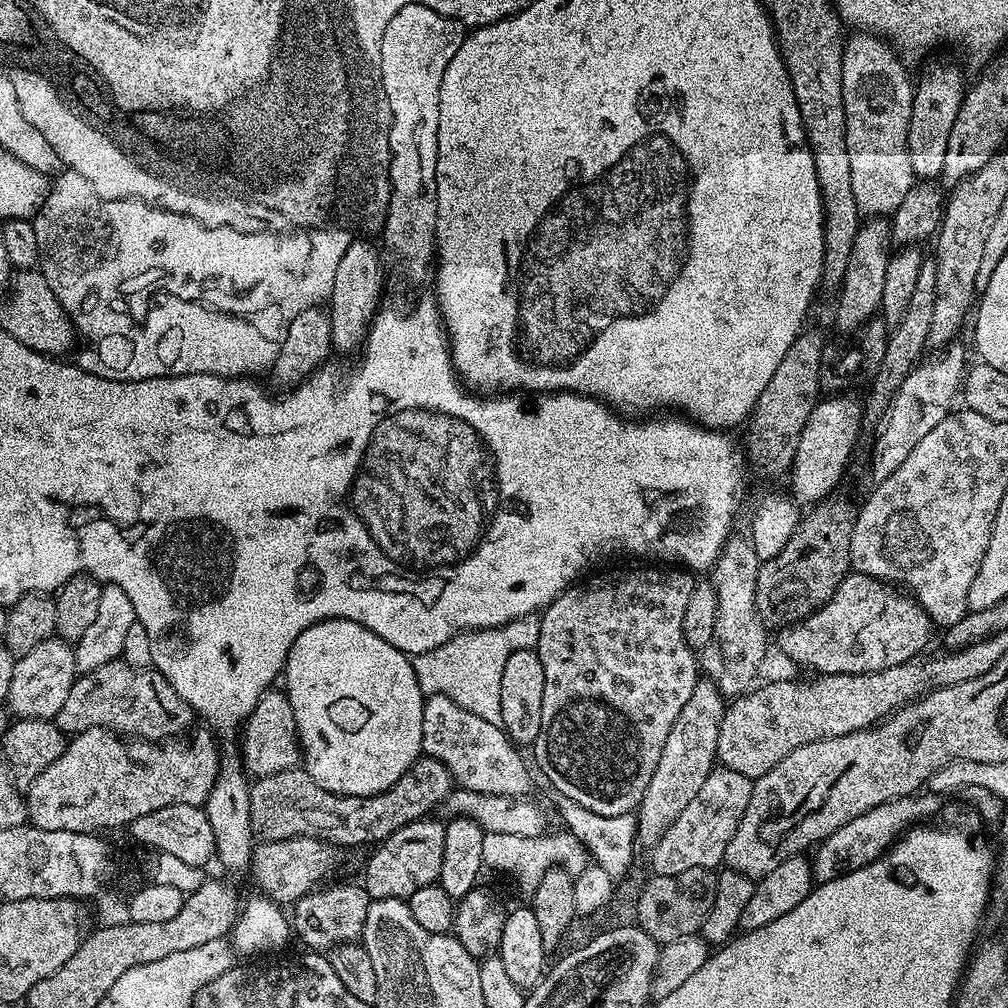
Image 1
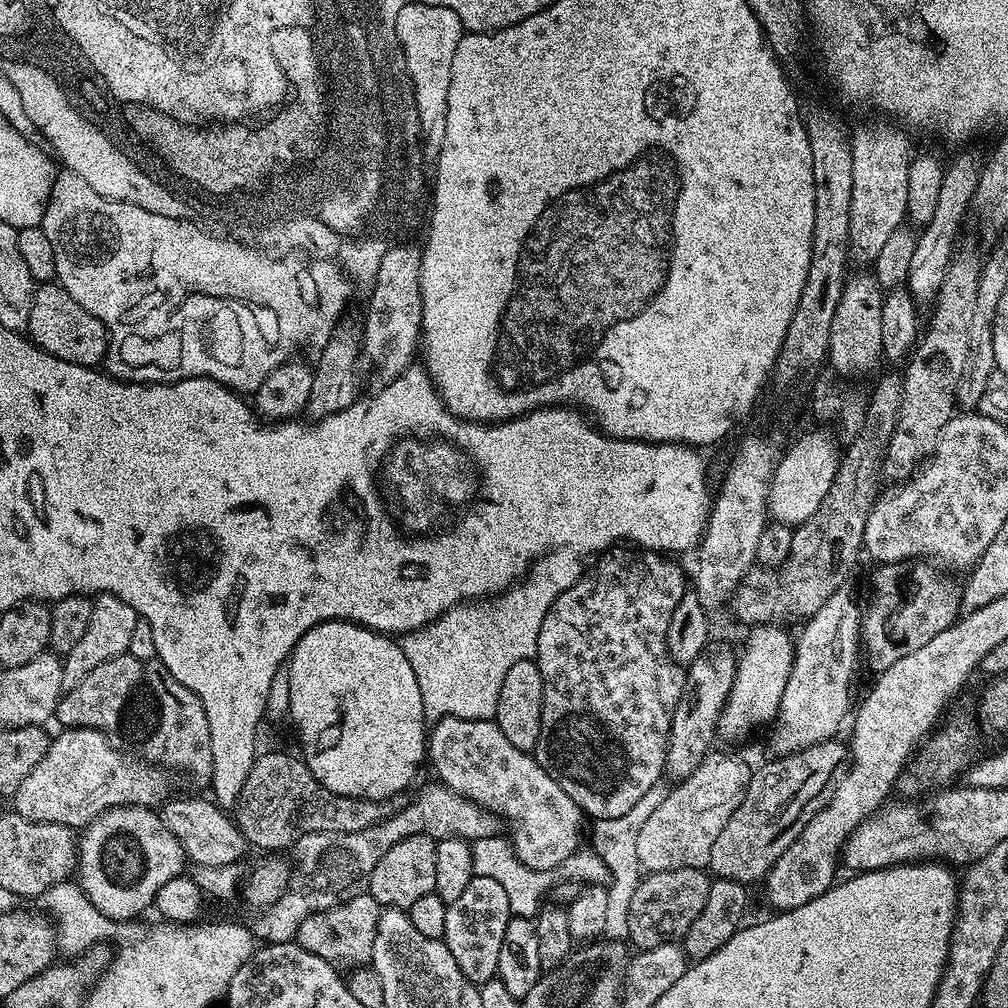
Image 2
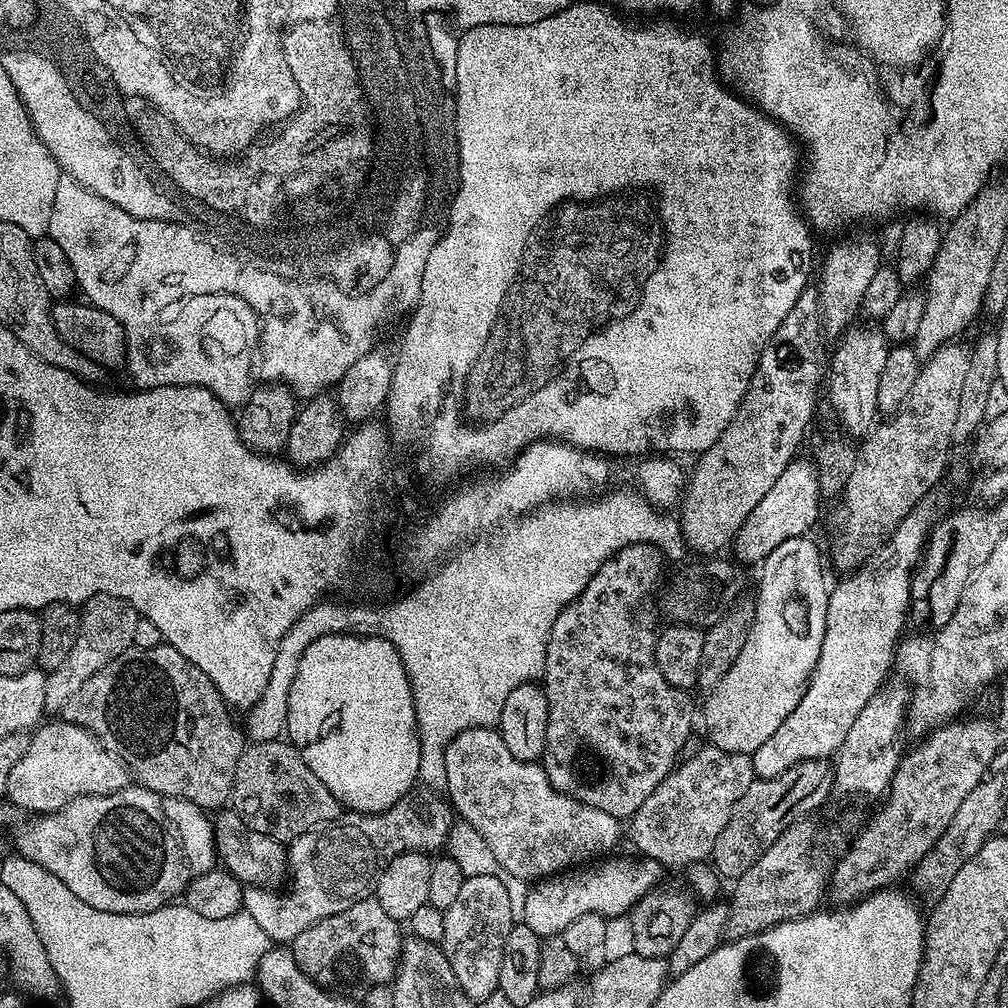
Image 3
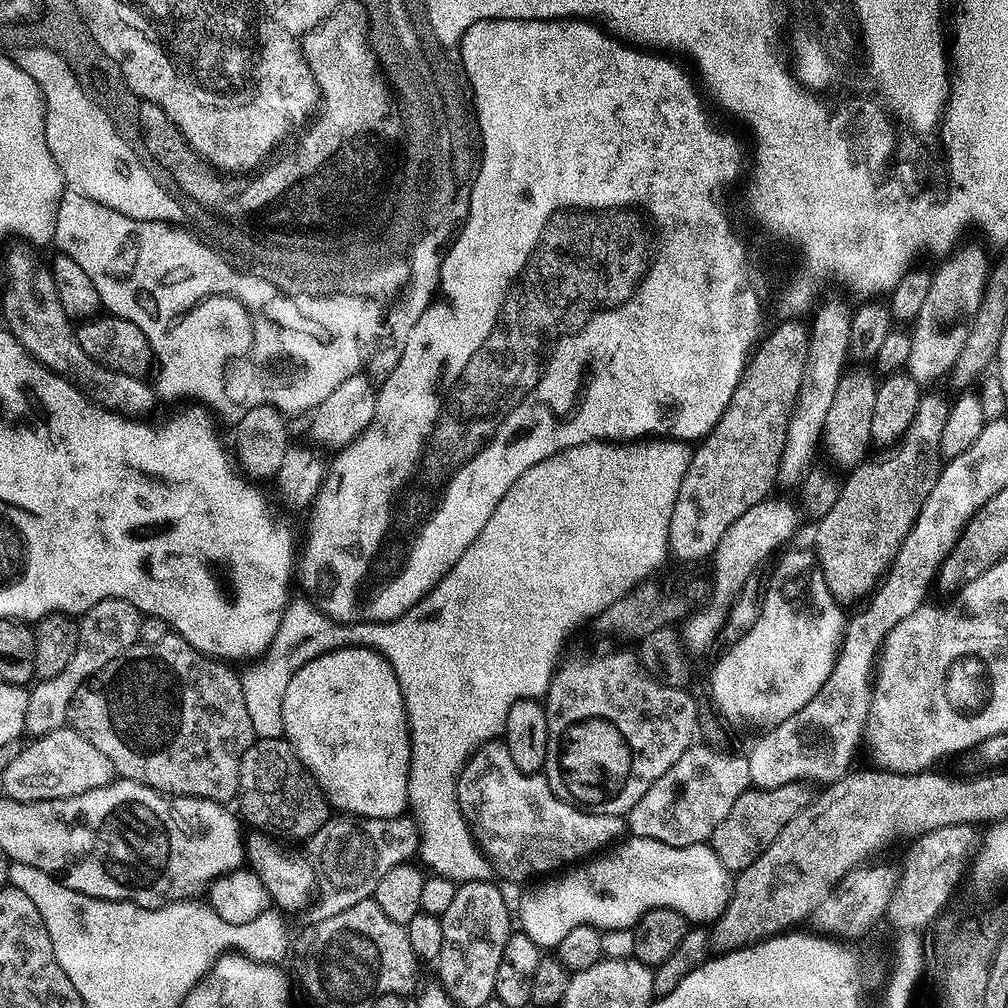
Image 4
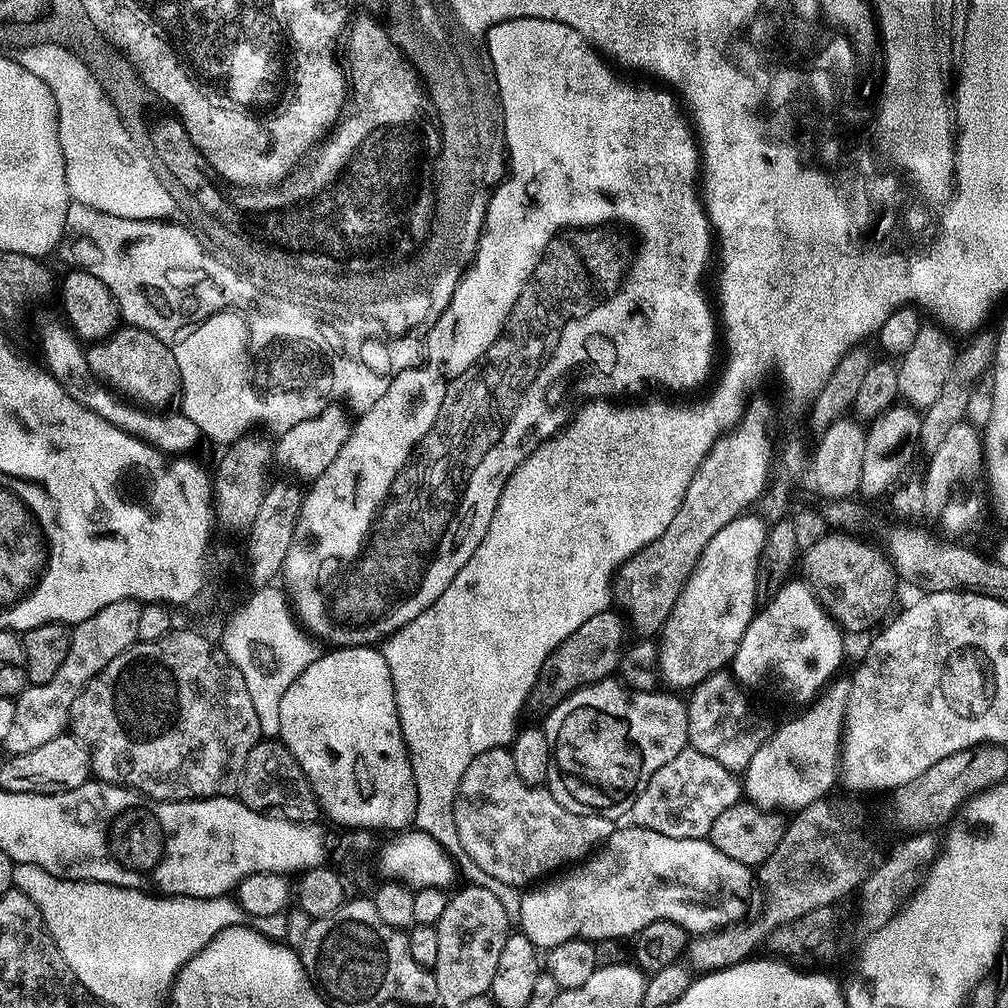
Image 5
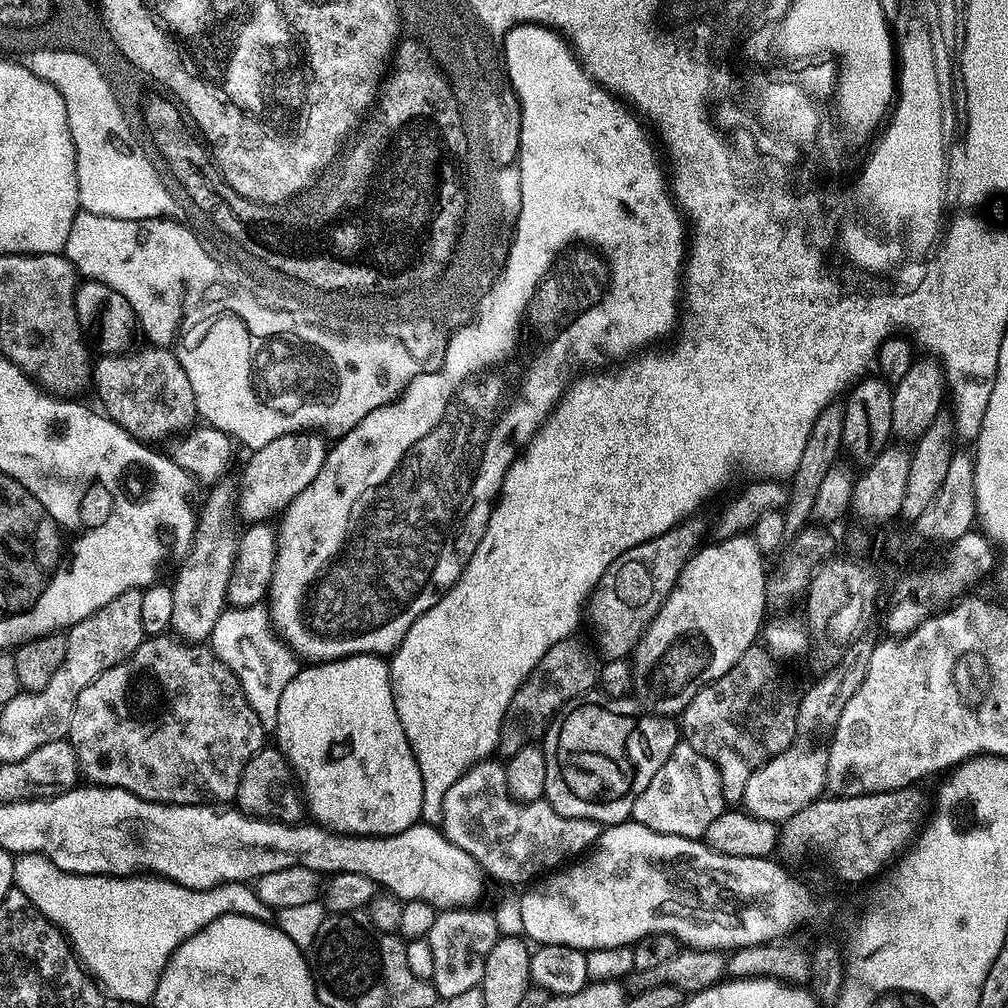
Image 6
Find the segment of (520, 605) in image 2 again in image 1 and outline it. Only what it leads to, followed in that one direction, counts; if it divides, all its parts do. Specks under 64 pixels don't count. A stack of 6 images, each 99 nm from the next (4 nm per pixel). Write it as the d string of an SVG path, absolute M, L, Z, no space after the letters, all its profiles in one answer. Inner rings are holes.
M535 615L523 616L521 620L512 620L502 628L478 628L458 633L453 640L447 640L429 652L421 652L415 657L416 687L425 697L448 696L458 702L466 710L478 714L478 718L486 718L486 722L500 724L502 714L502 669L506 666L506 658L523 648L535 649L540 633L540 621Z

